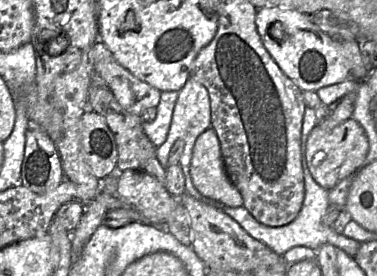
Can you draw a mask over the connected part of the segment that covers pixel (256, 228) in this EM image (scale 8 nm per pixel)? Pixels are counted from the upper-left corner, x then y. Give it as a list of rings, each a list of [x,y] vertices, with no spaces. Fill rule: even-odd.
[[[306,106],[301,129],[301,164],[304,179],[304,199],[297,217],[292,222],[284,226],[271,227],[257,221],[243,205],[238,207],[230,207],[223,204],[223,208],[217,206],[215,206],[215,208],[226,213],[233,220],[235,220],[251,237],[263,242],[278,255],[283,256],[286,251],[295,246],[306,246],[313,250],[318,250],[324,244],[331,244],[335,248],[343,250],[349,256],[354,258],[360,243],[356,240],[348,238],[344,234],[337,233],[333,229],[333,226],[324,226],[322,224],[322,217],[326,213],[327,206],[329,204],[328,190],[323,189],[314,181],[307,166],[305,153],[308,135],[313,127],[317,124],[318,119],[315,111]]]

